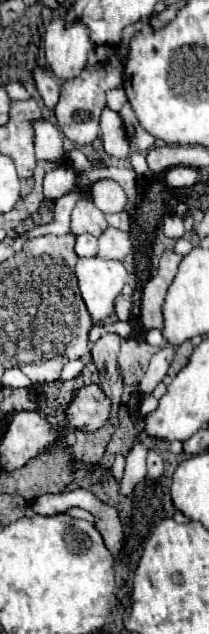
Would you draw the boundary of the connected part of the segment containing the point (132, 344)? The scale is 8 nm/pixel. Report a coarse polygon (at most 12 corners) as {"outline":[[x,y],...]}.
{"outline":[[125,339],[119,367],[127,389],[135,389],[149,359],[161,347]]}

